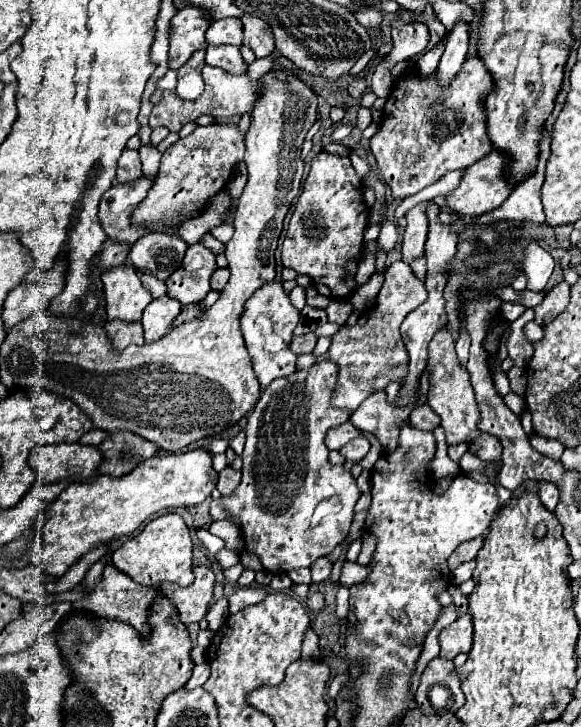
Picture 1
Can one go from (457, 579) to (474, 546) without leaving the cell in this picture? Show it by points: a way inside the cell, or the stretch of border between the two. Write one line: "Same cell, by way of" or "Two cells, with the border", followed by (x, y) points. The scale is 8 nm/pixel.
Two cells, with the border (451, 571), (454, 571), (458, 566), (465, 562), (470, 562), (476, 559)

